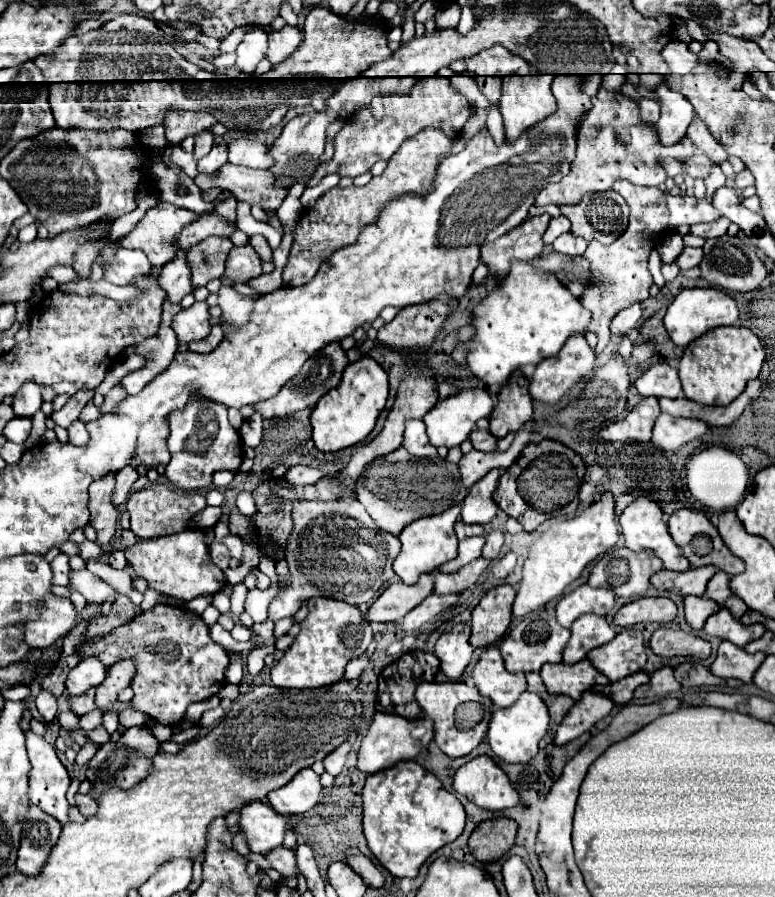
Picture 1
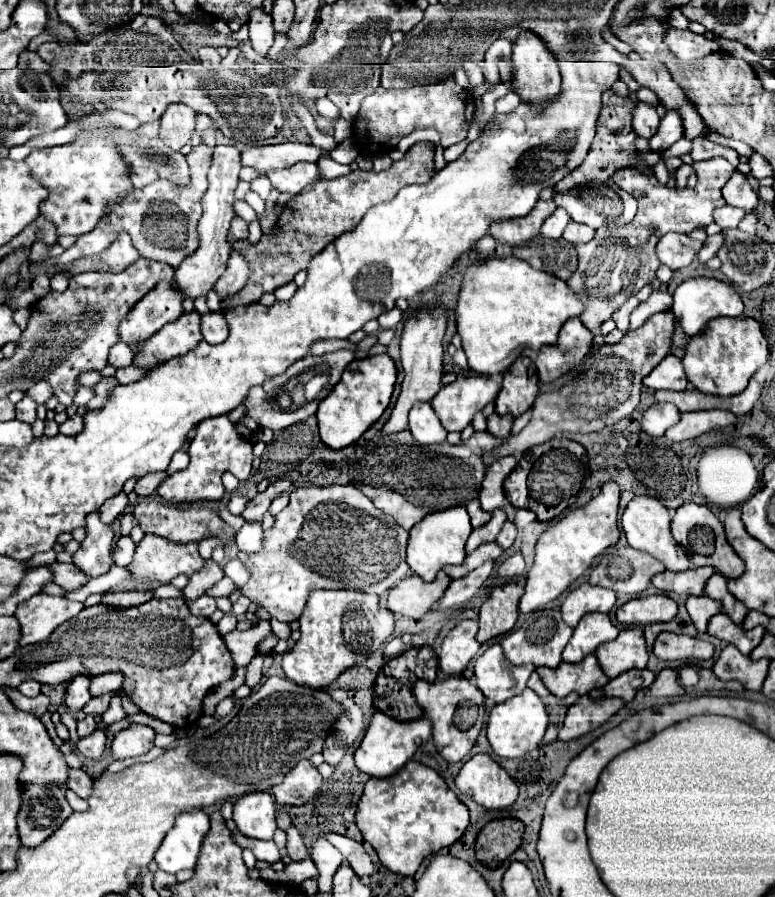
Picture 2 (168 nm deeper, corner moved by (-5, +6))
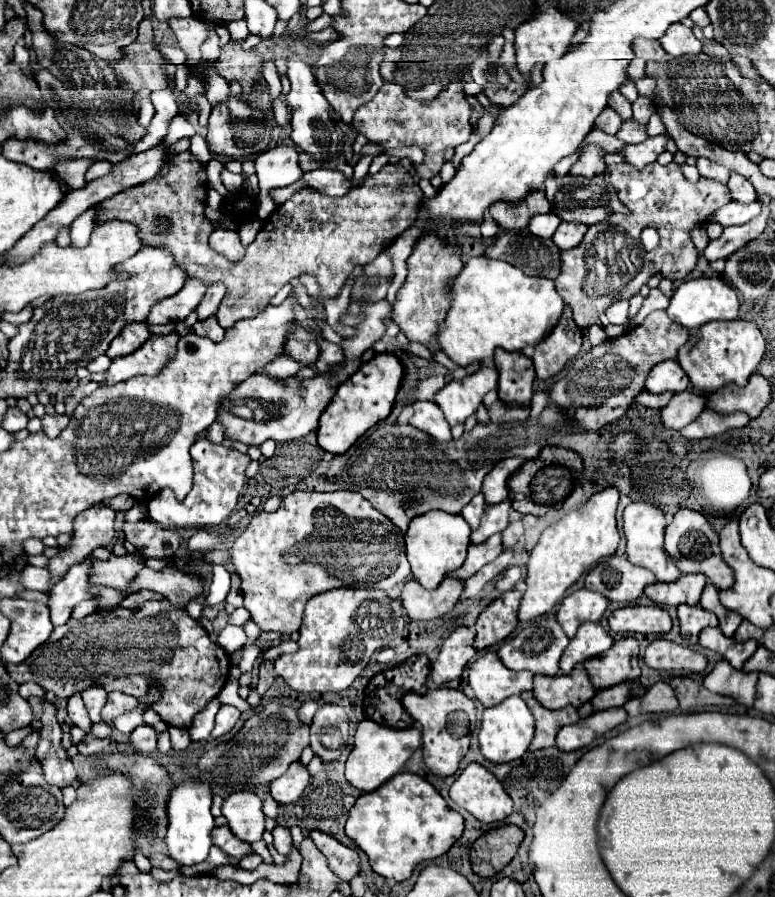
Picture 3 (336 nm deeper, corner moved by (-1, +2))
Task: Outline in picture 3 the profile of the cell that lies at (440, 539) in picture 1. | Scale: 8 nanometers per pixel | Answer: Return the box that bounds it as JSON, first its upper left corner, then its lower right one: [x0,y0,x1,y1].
[406,510,470,590]

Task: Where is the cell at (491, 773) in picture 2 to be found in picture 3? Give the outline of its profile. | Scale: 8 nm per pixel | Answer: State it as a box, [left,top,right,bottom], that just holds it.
[450,764,512,822]

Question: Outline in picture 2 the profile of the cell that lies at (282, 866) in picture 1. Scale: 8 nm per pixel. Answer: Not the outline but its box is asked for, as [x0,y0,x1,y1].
[232,830,280,864]

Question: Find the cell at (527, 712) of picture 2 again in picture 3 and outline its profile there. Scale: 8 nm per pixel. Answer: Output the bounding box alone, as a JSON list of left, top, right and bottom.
[478,696,536,762]

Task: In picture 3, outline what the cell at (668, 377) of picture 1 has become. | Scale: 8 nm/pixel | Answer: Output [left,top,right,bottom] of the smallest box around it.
[646,360,692,394]

